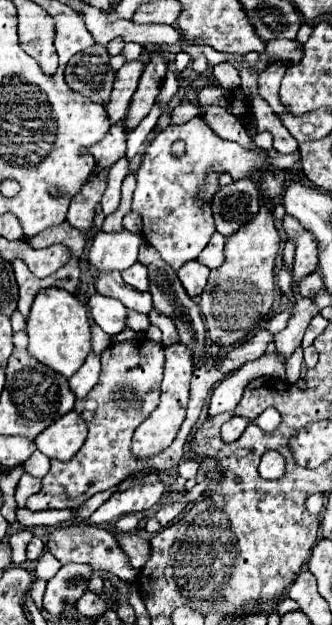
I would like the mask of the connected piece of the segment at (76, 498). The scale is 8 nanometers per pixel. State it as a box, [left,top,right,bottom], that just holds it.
[27,337,219,511]

